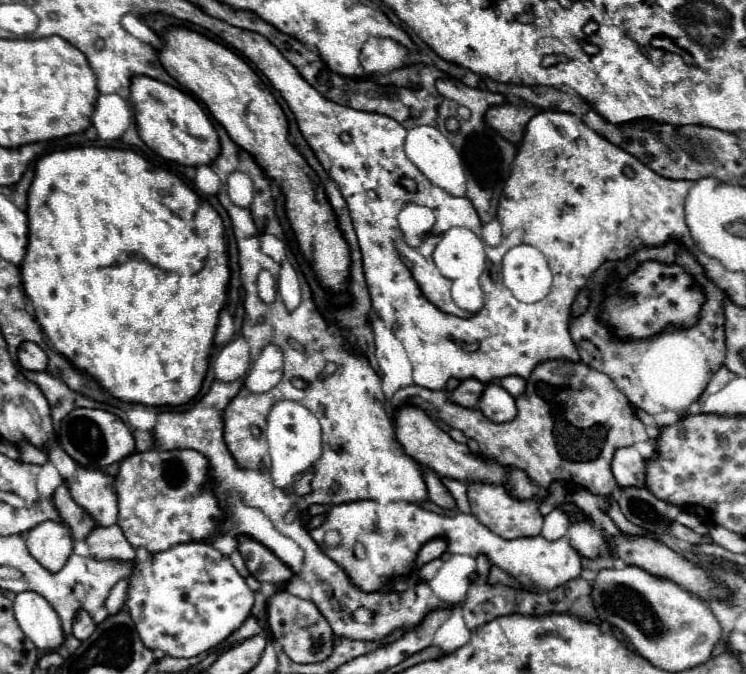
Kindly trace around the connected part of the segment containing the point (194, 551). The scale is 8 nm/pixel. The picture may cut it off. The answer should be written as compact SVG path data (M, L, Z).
M181 543L167 551L155 553L147 561L137 563L129 579L129 597L125 601L125 609L131 613L141 641L149 649L159 649L165 655L195 657L205 653L225 641L251 615L253 591L231 565L229 557L221 555L209 543Z

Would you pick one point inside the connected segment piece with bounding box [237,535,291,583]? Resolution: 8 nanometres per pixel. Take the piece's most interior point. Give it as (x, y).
(264, 566)

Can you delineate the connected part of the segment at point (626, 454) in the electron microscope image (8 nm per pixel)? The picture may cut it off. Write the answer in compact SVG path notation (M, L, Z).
M621 447L615 451L611 471L621 487L643 487L645 485L645 459L635 447Z

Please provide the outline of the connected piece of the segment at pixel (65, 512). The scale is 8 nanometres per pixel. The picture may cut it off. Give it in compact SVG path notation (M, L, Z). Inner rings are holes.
M65 483L55 489L53 503L61 515L61 521L71 529L73 539L85 539L91 533L91 529L95 527L93 517L73 501L69 487Z

